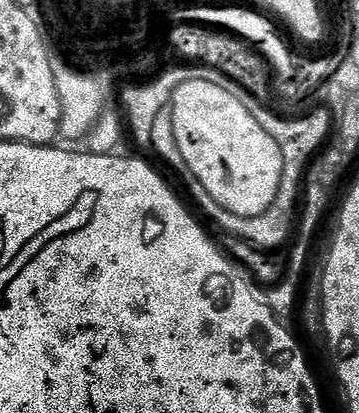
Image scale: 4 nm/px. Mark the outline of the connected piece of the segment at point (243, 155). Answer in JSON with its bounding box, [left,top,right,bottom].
[169,77,284,217]

